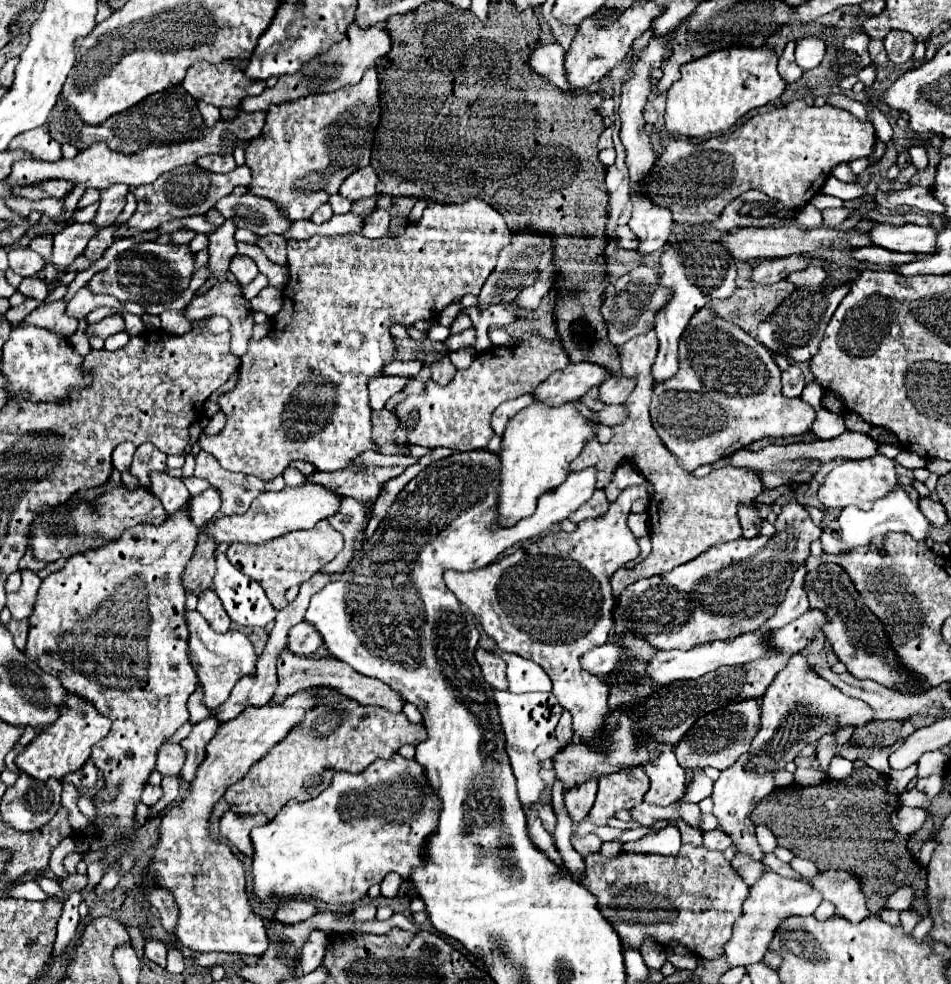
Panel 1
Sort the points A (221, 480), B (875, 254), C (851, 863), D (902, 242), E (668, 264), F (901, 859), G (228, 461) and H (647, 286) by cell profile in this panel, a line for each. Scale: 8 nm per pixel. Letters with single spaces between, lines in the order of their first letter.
A
B
C F
D
E
G
H

